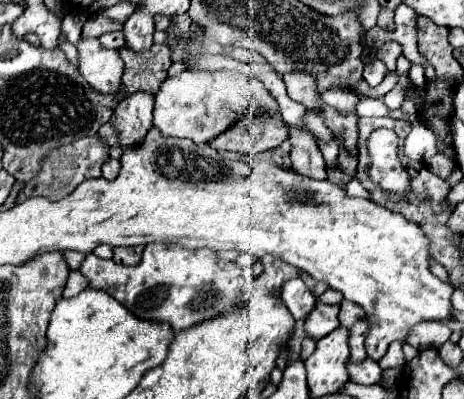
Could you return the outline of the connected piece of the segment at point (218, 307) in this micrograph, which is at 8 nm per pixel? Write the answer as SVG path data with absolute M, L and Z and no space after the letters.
M148 244L140 264L136 266L124 266L116 264L114 260L88 254L80 270L88 278L90 288L106 290L140 318L168 322L174 332L230 310L242 290L244 280L242 268L236 262L220 260L216 250L186 250L176 244Z

